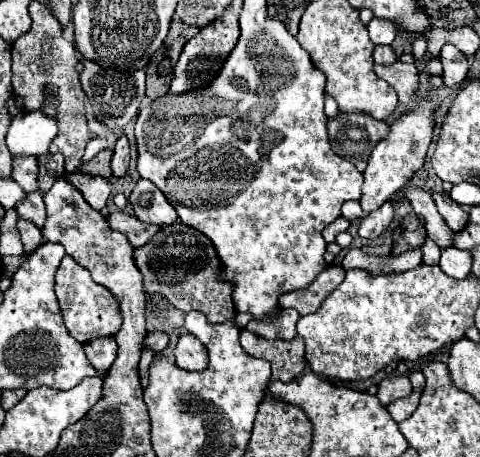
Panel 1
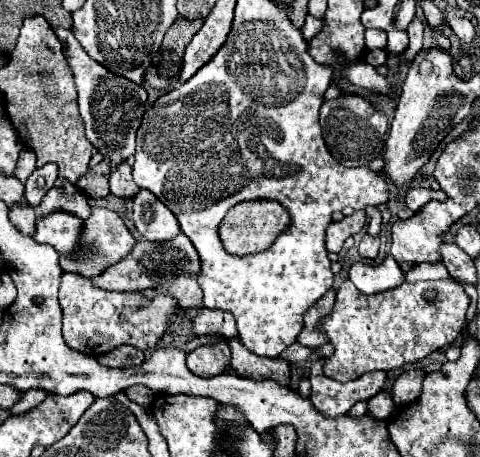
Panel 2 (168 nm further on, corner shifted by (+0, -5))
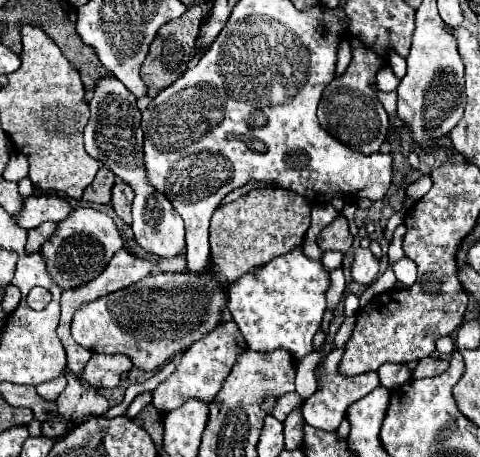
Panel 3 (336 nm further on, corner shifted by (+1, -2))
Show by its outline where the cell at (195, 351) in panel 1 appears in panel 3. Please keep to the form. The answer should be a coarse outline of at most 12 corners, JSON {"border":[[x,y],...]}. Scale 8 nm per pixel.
{"border":[[228,321],[182,353],[152,393],[158,411],[212,403],[248,349]]}

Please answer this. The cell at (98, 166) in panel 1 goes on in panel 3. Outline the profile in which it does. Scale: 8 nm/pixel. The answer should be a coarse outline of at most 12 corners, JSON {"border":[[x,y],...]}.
{"border":[[100,167],[82,201],[108,205],[114,173]]}

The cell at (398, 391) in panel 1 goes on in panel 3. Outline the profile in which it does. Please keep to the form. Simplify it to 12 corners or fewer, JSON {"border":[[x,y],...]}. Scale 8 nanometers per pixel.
{"border":[[428,357],[418,363],[412,377],[438,377],[448,369],[448,359]]}

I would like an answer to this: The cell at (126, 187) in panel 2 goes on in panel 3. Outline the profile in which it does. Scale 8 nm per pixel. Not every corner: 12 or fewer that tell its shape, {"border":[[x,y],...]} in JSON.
{"border":[[126,183],[112,189],[112,207],[130,225],[132,191]]}

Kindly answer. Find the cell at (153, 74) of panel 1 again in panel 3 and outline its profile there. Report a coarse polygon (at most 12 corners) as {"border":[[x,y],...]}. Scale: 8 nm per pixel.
{"border":[[190,7],[156,33],[140,67],[148,97],[188,69],[204,11]]}

